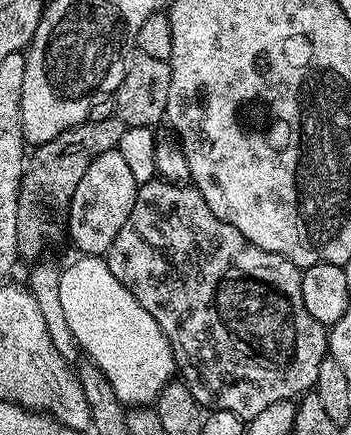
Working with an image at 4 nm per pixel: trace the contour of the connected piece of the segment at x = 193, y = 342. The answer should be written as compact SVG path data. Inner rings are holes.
M164 179L144 182L138 188L135 207L131 207L131 215L127 215L127 223L123 223L119 235L115 235L115 243L111 243L107 260L111 267L111 275L115 275L115 279L119 279L119 283L123 283L123 287L131 291L131 295L135 295L135 299L153 316L155 323L159 323L163 335L169 341L180 380L184 381L191 395L206 410L222 409L231 411L231 415L248 419L259 415L259 411L271 407L271 403L293 401L316 386L319 379L319 363L323 363L329 352L329 338L326 326L311 319L311 311L307 311L303 303L302 270L283 255L275 255L271 251L263 251L251 245L242 233L231 227L231 223L223 223L223 219L219 219L219 215L215 215L215 211L207 207L207 199L203 199L196 185Z

